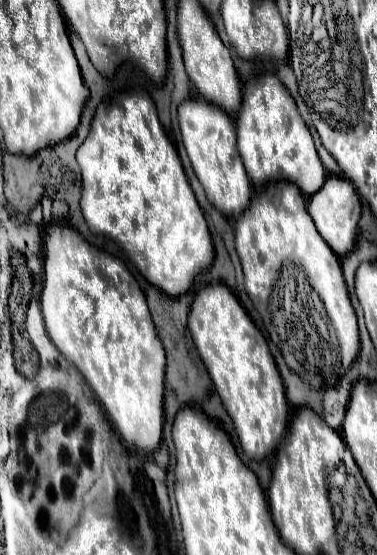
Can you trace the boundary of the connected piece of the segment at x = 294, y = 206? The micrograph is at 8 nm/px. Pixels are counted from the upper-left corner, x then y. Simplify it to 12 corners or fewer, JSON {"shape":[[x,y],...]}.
{"shape":[[299,187],[235,225],[245,291],[315,389],[359,355],[341,261]]}

